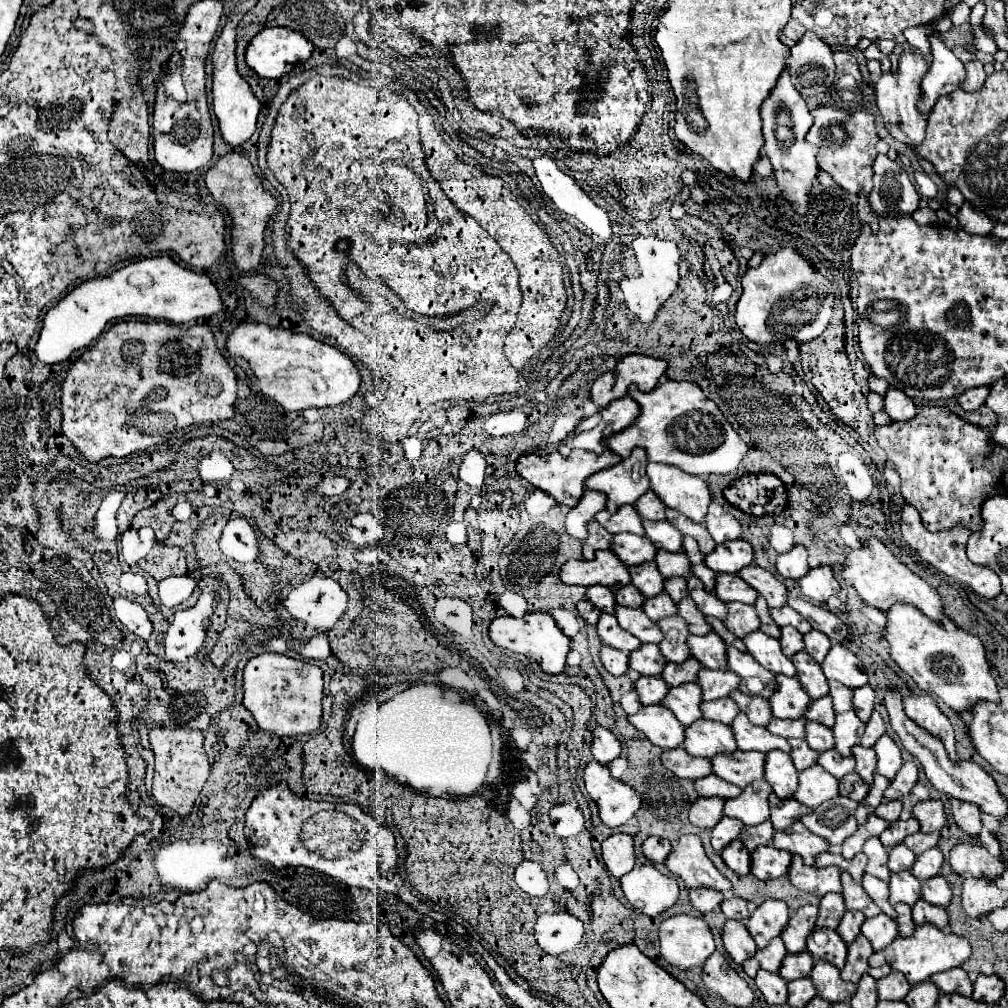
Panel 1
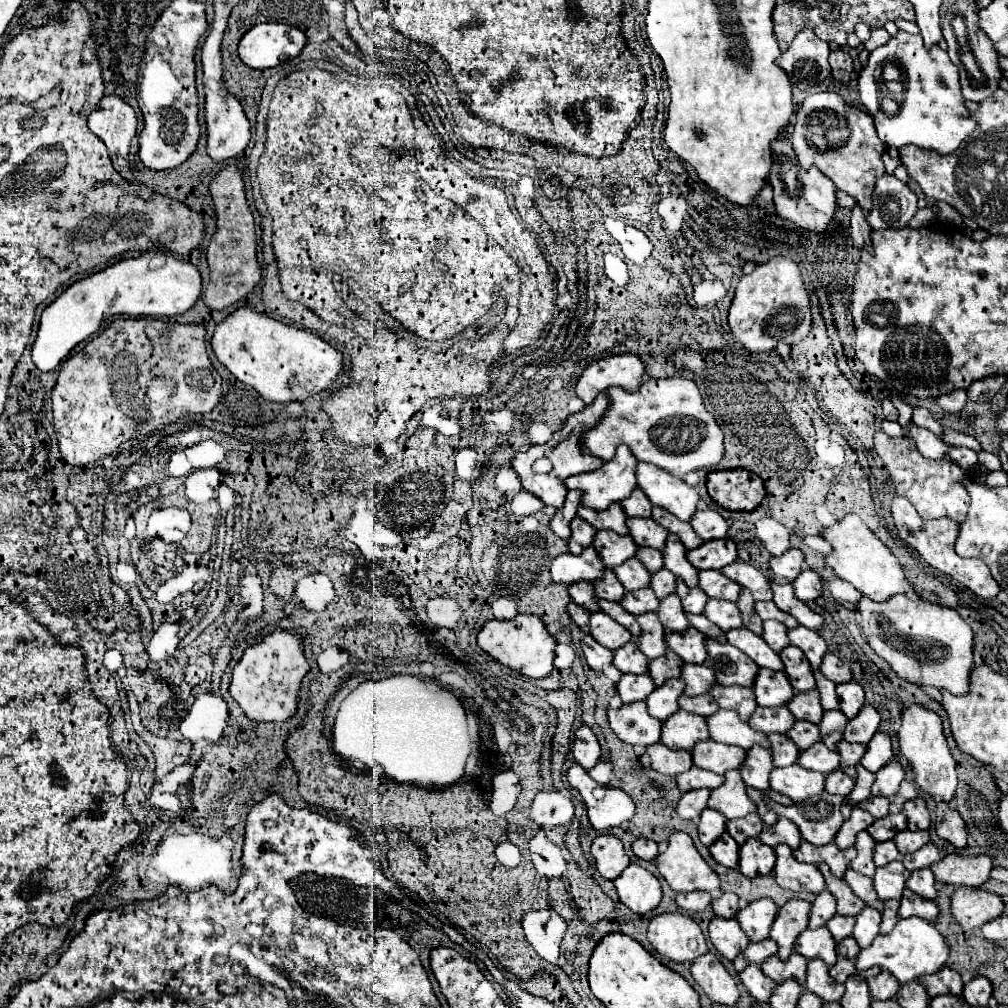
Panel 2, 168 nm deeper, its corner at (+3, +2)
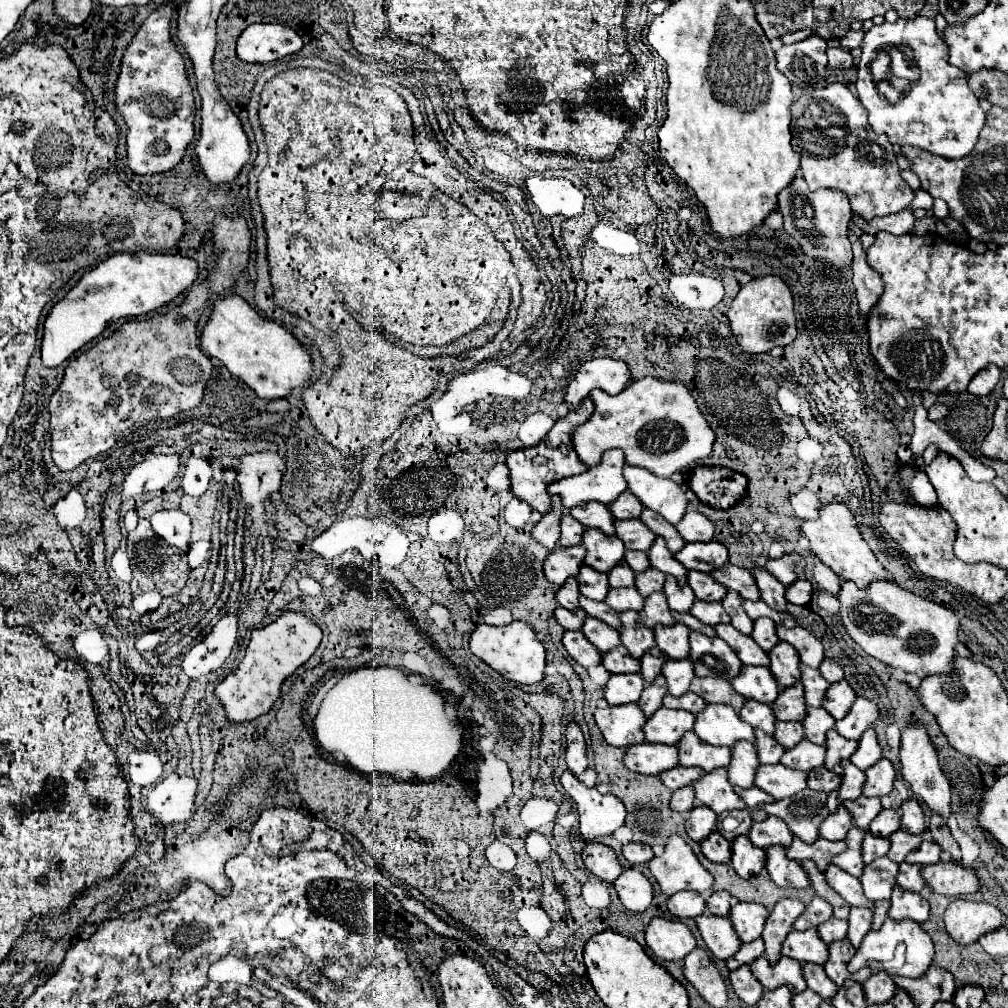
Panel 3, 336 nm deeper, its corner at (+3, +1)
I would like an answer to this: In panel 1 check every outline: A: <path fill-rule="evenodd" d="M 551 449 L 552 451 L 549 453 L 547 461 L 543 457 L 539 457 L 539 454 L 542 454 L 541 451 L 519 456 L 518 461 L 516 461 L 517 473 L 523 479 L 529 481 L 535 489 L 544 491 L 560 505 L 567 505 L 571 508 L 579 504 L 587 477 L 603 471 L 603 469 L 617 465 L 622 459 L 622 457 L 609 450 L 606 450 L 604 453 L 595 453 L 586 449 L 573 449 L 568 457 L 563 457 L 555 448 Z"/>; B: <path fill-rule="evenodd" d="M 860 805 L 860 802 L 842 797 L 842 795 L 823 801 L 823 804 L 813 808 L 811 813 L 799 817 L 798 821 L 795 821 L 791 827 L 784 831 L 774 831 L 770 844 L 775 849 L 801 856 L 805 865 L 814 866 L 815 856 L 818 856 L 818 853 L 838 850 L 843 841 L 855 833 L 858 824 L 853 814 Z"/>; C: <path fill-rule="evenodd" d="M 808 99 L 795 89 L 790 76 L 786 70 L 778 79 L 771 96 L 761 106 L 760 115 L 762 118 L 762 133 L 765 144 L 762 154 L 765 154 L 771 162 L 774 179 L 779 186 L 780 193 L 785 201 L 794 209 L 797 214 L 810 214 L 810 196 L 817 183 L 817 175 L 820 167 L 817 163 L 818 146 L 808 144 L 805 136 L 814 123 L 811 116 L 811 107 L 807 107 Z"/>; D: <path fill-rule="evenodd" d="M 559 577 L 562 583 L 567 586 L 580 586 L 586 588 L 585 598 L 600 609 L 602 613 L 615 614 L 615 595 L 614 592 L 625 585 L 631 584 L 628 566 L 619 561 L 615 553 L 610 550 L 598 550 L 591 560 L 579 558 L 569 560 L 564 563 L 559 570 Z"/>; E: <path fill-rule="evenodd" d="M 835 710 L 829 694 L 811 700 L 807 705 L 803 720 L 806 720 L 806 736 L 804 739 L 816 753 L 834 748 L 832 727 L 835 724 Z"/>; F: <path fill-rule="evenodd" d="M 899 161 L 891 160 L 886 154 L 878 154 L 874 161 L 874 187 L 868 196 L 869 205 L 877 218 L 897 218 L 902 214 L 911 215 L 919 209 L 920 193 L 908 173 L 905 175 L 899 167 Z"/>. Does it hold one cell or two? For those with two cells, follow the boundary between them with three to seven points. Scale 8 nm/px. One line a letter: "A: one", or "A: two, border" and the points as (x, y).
A: one
B: two, border (798, 821), (812, 832), (818, 834), (833, 849)
C: one
D: two, border (586, 588), (593, 584), (601, 584), (607, 586), (613, 592)
E: two, border (806, 721), (815, 720), (831, 728)
F: one

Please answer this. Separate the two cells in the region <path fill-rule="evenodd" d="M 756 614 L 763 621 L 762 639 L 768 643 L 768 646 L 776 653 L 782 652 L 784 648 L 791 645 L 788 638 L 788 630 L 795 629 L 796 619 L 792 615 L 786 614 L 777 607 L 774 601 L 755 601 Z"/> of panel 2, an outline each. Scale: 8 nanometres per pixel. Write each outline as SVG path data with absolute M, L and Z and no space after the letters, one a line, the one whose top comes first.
M755 601L755 608L756 614L762 618L762 621L776 620L776 622L784 623L784 626L789 629L795 629L795 627L799 625L792 615L781 611L781 609L775 605L774 601Z
M776 620L763 621L761 637L772 650L780 653L788 645L791 645L790 638L788 638L788 630L789 628L784 626L784 623L776 622Z

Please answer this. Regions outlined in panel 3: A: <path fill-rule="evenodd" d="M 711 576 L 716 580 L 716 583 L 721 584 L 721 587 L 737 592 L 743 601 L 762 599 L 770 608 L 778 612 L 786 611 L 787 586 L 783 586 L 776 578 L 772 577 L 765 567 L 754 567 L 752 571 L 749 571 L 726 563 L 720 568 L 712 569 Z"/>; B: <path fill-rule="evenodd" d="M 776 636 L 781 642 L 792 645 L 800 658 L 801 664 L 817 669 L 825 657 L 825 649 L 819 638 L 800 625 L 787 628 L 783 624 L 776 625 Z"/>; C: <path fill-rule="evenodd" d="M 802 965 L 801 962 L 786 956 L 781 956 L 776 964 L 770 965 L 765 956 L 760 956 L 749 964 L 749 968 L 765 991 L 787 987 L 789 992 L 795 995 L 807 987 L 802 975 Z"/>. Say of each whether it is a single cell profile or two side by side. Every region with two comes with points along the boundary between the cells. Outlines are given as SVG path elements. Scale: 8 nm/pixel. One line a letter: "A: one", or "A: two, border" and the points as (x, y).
A: two, border (751, 571), (750, 574), (761, 598)
B: one
C: one

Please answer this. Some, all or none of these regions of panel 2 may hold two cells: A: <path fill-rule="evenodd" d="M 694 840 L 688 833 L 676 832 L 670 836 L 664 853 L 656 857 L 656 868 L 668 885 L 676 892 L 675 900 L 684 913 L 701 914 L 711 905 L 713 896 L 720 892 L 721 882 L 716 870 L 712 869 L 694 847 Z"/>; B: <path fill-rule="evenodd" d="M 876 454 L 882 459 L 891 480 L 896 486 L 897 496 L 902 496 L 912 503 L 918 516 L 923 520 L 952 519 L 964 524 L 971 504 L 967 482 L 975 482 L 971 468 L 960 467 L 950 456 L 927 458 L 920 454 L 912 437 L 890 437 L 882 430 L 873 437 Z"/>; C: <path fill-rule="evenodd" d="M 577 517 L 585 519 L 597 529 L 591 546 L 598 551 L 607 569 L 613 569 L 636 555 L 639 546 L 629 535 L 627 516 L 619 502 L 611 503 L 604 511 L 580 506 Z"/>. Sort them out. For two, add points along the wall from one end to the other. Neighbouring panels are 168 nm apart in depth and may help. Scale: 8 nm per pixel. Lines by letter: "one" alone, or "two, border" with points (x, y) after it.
A: two, border (676, 894), (682, 891), (706, 890), (713, 895)
B: one
C: two, border (597, 530), (609, 529), (617, 534), (628, 534)

